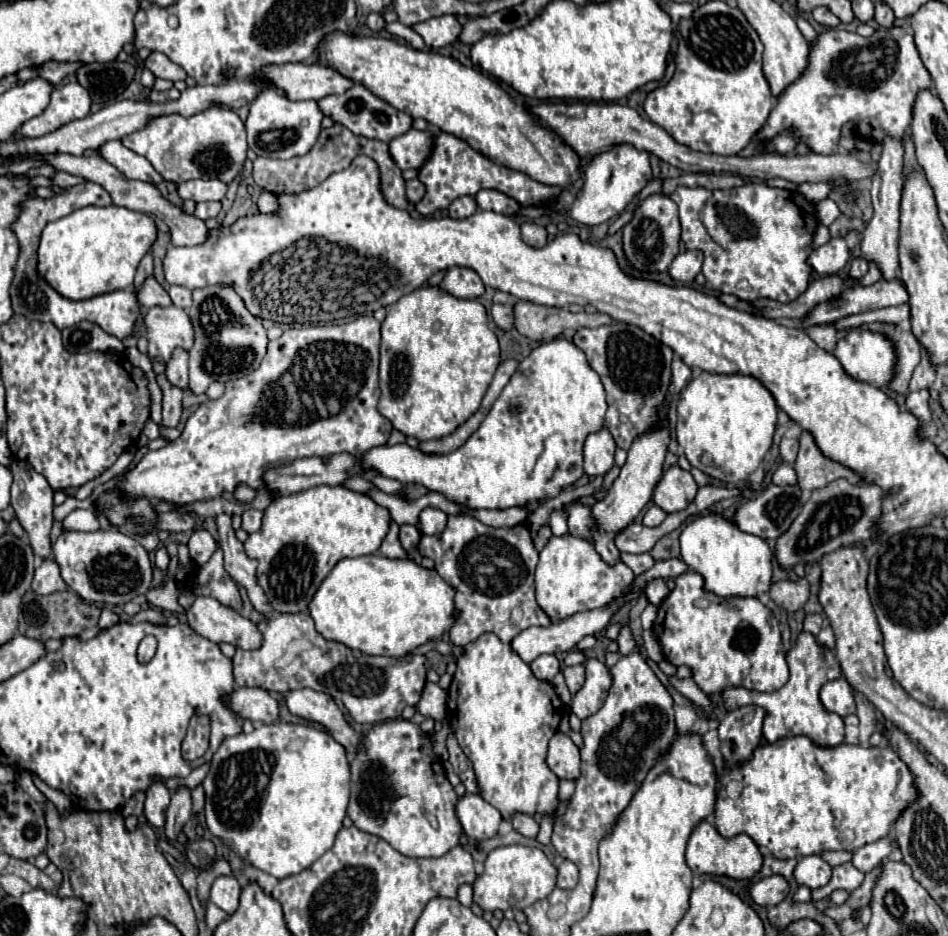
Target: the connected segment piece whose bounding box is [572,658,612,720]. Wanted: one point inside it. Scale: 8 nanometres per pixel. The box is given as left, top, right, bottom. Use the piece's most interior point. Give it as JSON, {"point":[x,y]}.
{"point":[591,696]}

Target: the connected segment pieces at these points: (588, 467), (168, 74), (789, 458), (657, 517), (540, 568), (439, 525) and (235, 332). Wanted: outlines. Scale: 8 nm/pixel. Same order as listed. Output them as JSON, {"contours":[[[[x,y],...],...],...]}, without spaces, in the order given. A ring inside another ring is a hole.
{"contours":[[[[608,428],[590,434],[584,442],[584,472],[588,476],[604,476],[614,466],[614,448]]],[[[152,52],[152,54],[146,58],[144,64],[146,64],[148,70],[154,72],[156,78],[164,78],[164,80],[176,82],[176,80],[186,80],[186,76],[188,76],[178,64],[174,64],[174,62],[172,62],[166,54],[162,54],[162,52]]],[[[782,438],[782,442],[780,442],[780,456],[782,456],[782,460],[788,462],[788,464],[794,464],[796,454],[798,454],[798,442],[792,440],[792,438]]],[[[654,504],[654,506],[646,512],[646,516],[644,516],[644,526],[660,526],[666,516],[668,516],[668,512],[662,512],[662,508],[658,508],[658,506]]],[[[564,534],[564,536],[550,536],[550,542],[540,552],[534,578],[536,578],[538,606],[554,622],[558,622],[576,612],[606,606],[608,602],[612,602],[612,598],[616,598],[622,592],[622,588],[628,588],[632,584],[634,572],[624,562],[608,566],[588,540]]],[[[424,508],[420,512],[420,530],[422,534],[428,536],[438,536],[438,532],[442,532],[442,528],[446,528],[446,512],[438,510],[438,508]]],[[[206,286],[194,290],[194,302],[188,316],[194,326],[194,346],[190,350],[190,390],[194,394],[204,394],[212,382],[242,378],[244,372],[252,372],[260,366],[268,344],[266,330],[262,320],[246,310],[242,298],[232,288]],[[208,330],[214,332],[208,334]]]]}

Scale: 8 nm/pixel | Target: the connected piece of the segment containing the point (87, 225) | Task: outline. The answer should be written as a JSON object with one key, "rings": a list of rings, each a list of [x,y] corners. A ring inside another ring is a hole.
{"rings":[[[86,206],[46,224],[38,248],[38,272],[46,282],[70,300],[86,300],[98,294],[126,290],[134,282],[140,260],[152,250],[158,232],[148,214],[128,208]]]}

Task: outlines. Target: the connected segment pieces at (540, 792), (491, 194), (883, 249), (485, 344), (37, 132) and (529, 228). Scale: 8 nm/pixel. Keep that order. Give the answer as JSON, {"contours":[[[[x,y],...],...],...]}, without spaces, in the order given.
{"contours":[[[[492,632],[470,642],[456,660],[454,680],[448,688],[446,718],[460,748],[474,766],[480,796],[508,822],[516,814],[544,816],[536,838],[544,846],[550,846],[552,836],[552,816],[548,814],[552,814],[558,804],[569,800],[575,791],[575,781],[560,781],[554,772],[550,772],[546,764],[548,742],[559,730],[570,736],[579,748],[583,744],[580,732],[570,728],[569,714],[564,712],[562,715],[562,712],[564,704],[552,684],[538,680],[530,666],[512,652],[510,646],[494,646]]],[[[480,190],[476,194],[476,202],[480,210],[492,210],[492,212],[500,212],[506,216],[514,216],[520,210],[520,204],[514,198],[498,190]]],[[[886,138],[882,142],[882,158],[878,160],[878,172],[872,178],[872,206],[874,216],[866,226],[862,244],[860,244],[860,256],[868,262],[876,262],[882,270],[882,276],[886,280],[896,278],[898,270],[898,234],[900,234],[900,192],[902,192],[902,156],[904,146],[900,140]]],[[[420,286],[388,306],[382,322],[380,344],[380,404],[382,416],[392,420],[392,426],[406,436],[418,440],[434,440],[452,434],[464,420],[468,420],[494,378],[500,364],[498,338],[488,324],[486,308],[478,300],[462,300],[450,296],[438,286]]],[[[78,82],[56,86],[48,108],[20,126],[20,134],[26,138],[38,138],[54,132],[56,128],[80,120],[90,112],[90,94]]],[[[524,222],[520,226],[522,230],[522,240],[532,246],[532,248],[542,248],[546,244],[546,228],[534,222]]]]}

